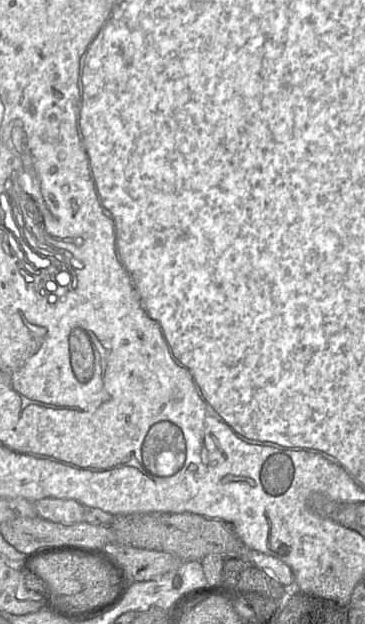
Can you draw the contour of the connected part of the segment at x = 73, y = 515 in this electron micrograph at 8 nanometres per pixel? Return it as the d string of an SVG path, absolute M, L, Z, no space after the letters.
M43 498L33 505L39 517L51 522L72 525L83 521L83 507L74 499Z

